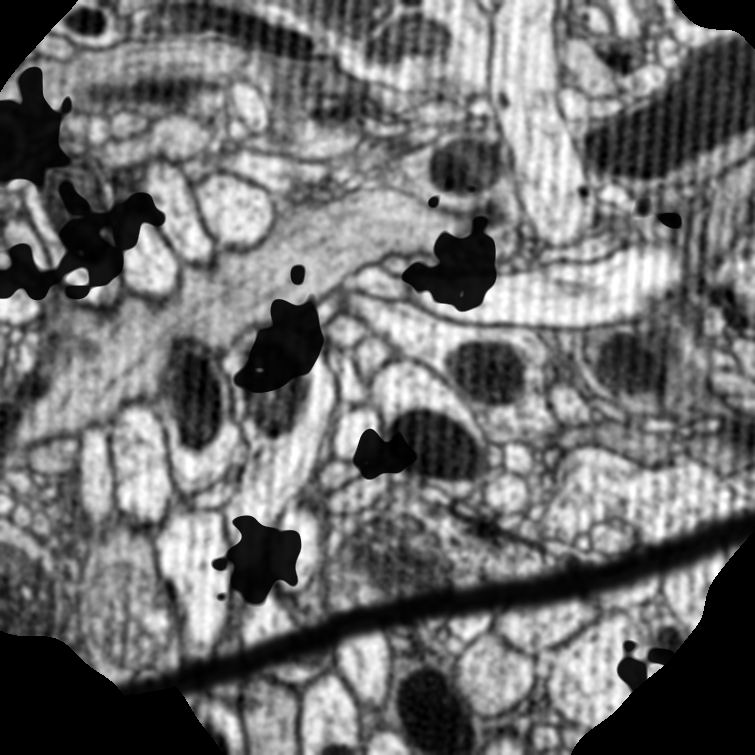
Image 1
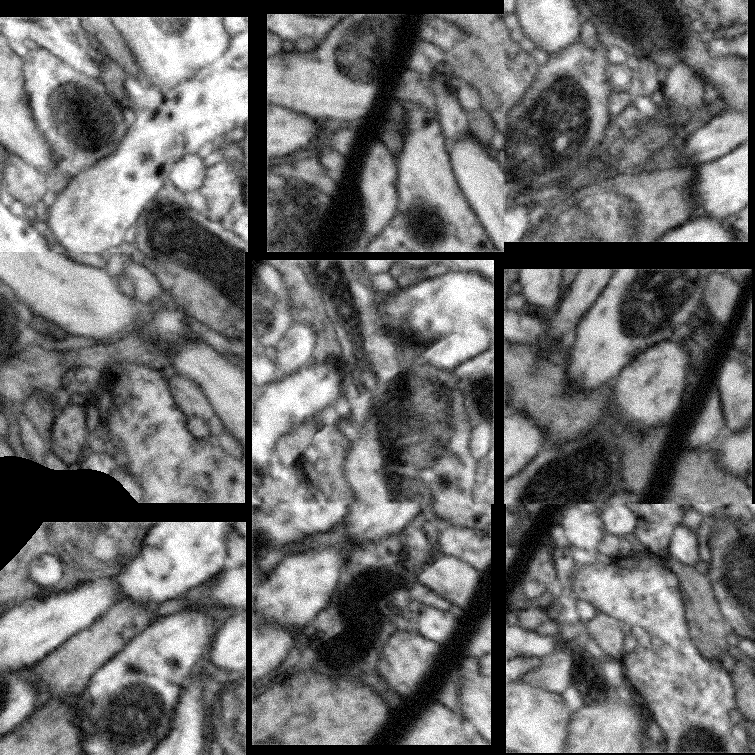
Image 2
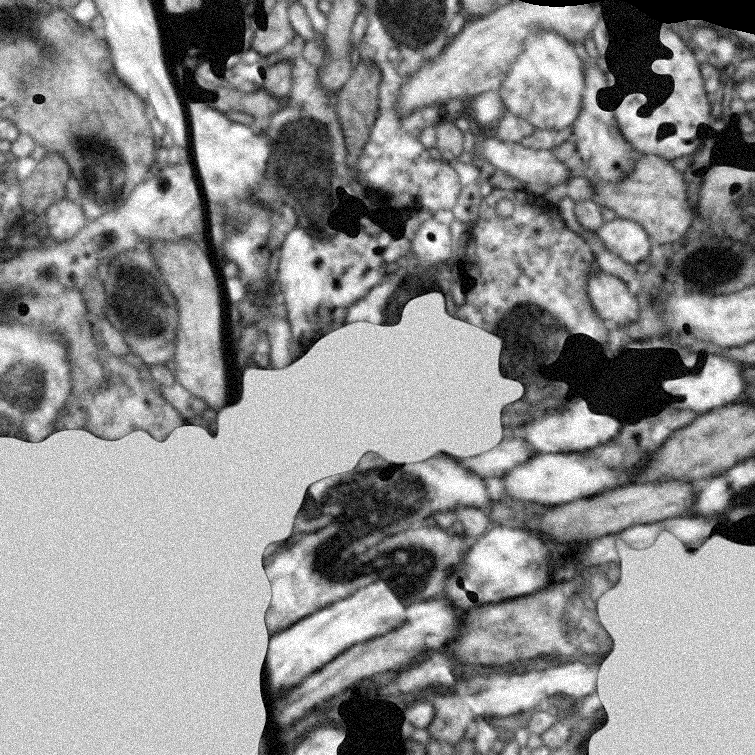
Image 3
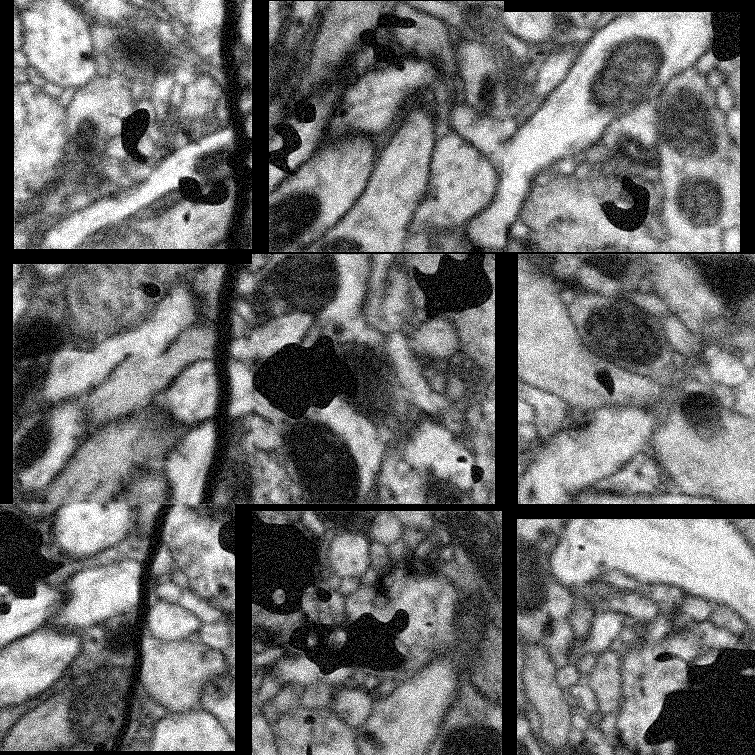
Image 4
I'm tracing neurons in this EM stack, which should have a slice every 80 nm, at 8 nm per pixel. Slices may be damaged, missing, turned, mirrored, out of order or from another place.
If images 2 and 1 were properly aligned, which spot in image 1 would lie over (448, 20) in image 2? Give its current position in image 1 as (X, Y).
(333, 282)

